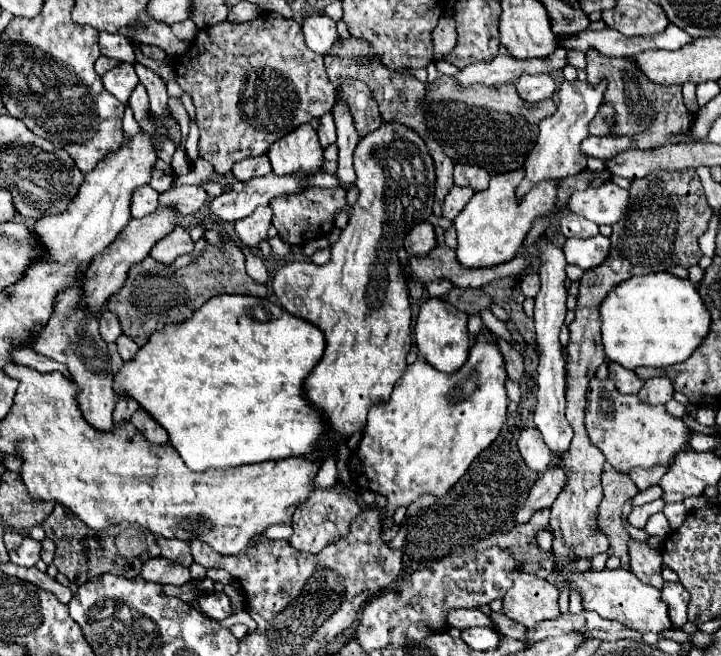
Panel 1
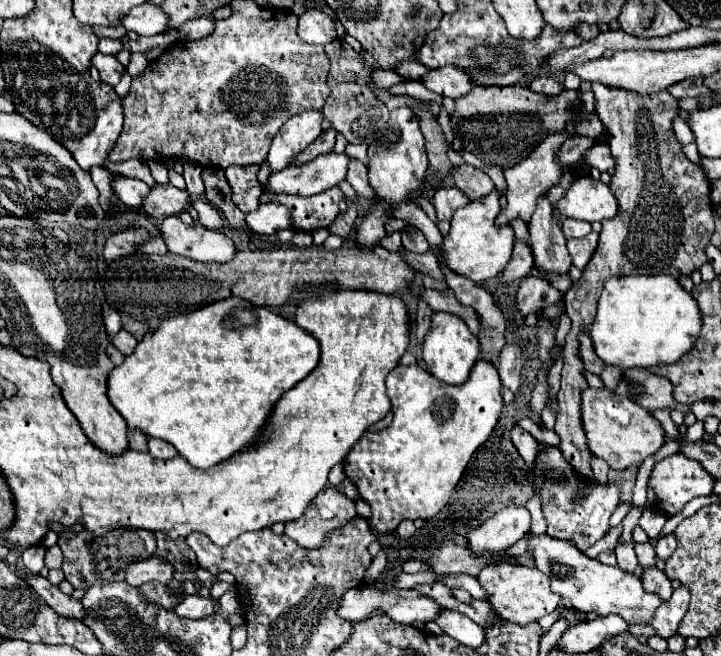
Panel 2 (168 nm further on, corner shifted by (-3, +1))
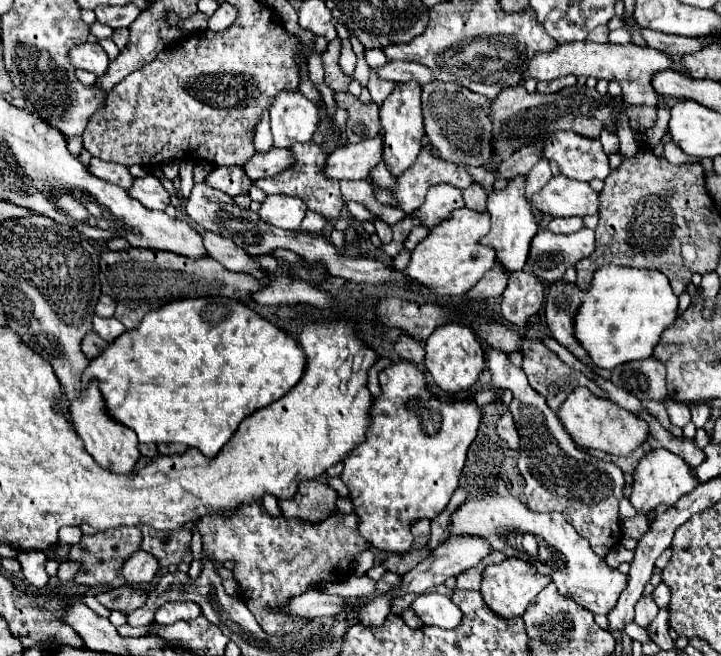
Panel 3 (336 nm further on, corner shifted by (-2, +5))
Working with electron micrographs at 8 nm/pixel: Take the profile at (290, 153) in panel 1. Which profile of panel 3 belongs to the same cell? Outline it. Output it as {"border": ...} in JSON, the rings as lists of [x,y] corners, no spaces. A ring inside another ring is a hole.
{"border":[[[282,91],[270,109],[274,147],[290,149],[296,143],[312,141],[318,129],[318,107],[298,91]]]}

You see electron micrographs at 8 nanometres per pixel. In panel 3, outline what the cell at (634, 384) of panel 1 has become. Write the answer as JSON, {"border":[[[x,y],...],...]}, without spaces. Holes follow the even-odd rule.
{"border":[[[556,281],[552,283],[548,297],[546,297],[546,323],[552,331],[552,337],[564,345],[570,353],[574,353],[582,363],[594,367],[594,361],[588,357],[584,347],[574,337],[574,317],[578,313],[578,307],[582,291],[574,283]]]}

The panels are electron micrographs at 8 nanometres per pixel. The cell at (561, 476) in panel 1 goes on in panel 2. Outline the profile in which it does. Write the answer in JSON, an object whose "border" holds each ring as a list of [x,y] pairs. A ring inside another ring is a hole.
{"border":[[[503,507],[477,529],[469,531],[469,549],[473,551],[473,555],[481,555],[485,551],[505,551],[529,531],[529,525],[531,517],[525,507]]]}

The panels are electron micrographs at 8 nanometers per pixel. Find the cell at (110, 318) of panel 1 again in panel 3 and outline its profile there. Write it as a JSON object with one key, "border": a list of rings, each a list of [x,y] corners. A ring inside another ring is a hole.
{"border":[[[100,295],[98,299],[98,305],[96,305],[96,315],[98,317],[114,317],[114,299],[108,297],[108,295]]]}

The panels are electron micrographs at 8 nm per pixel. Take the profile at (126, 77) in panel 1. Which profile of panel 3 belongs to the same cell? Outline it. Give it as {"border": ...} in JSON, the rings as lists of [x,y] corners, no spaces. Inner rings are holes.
{"border":[[[84,43],[74,47],[70,51],[70,59],[74,67],[96,73],[98,77],[108,71],[108,63],[110,63],[106,51],[98,43]]]}

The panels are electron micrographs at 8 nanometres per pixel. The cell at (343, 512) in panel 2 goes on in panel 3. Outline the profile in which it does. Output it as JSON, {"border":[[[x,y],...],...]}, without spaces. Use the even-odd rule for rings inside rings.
{"border":[[[306,481],[294,501],[280,501],[284,519],[298,519],[304,523],[320,523],[334,515],[338,493],[324,481]]]}

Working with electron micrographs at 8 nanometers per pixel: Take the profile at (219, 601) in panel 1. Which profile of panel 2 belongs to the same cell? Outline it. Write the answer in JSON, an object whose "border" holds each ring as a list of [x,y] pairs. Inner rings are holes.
{"border":[[[187,595],[177,607],[175,613],[179,613],[179,617],[187,617],[187,619],[203,619],[215,613],[213,609],[215,601],[211,597],[197,597],[197,595]]]}

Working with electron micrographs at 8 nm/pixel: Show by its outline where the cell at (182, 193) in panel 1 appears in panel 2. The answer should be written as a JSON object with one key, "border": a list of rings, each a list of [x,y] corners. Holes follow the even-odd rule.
{"border":[[[171,183],[167,185],[153,185],[151,193],[143,199],[143,209],[149,217],[169,217],[177,215],[189,205],[189,193],[173,187]]]}

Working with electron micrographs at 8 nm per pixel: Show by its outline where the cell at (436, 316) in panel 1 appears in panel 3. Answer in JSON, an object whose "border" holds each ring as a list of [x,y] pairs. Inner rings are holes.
{"border":[[[444,323],[442,327],[434,329],[434,333],[424,343],[424,351],[424,365],[430,371],[434,383],[450,395],[468,391],[478,381],[478,373],[484,369],[484,347],[476,339],[474,331],[462,323]]]}

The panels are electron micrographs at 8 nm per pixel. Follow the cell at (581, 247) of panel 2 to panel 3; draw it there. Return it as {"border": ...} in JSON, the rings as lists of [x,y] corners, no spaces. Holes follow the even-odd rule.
{"border":[[[582,229],[570,235],[538,231],[530,245],[528,269],[542,281],[560,281],[564,271],[594,251],[594,231]]]}

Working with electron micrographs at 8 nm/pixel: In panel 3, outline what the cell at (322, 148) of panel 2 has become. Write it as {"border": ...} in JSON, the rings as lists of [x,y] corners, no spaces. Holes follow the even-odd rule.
{"border":[[[270,149],[268,153],[254,153],[254,157],[244,165],[248,177],[252,181],[260,179],[260,177],[272,177],[280,171],[286,171],[294,167],[294,153],[290,149]]]}

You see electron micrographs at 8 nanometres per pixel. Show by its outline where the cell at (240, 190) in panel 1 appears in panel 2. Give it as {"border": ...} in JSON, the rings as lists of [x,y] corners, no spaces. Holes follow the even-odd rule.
{"border":[[[345,153],[319,155],[315,161],[309,161],[303,167],[287,167],[279,173],[273,173],[267,185],[267,191],[273,193],[291,193],[291,195],[317,195],[339,185],[347,177],[347,165],[351,157]]]}

